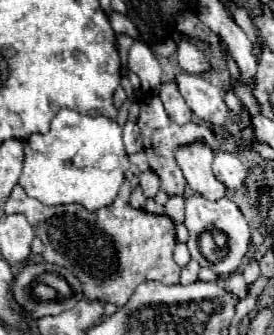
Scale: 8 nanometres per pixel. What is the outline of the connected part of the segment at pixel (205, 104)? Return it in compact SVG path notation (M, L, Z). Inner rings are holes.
M179 73L175 77L175 83L185 97L189 109L201 119L209 121L215 127L225 125L227 121L227 105L225 105L225 91L219 87L213 87L209 81L205 81L201 75L189 75Z

